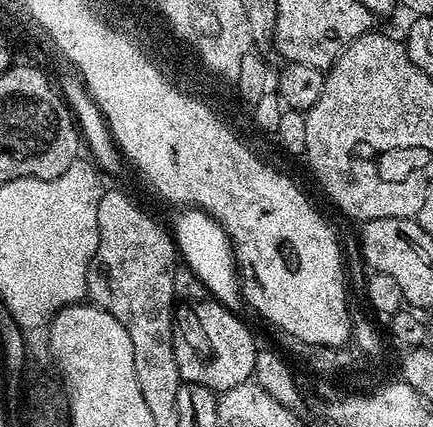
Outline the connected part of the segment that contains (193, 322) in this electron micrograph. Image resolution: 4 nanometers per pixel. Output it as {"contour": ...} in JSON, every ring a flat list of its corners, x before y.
{"contour":[[213,298,197,300,196,302,182,302,175,307,174,310,174,325,172,326,172,350,176,354,176,366,180,370,180,378,187,384,195,384,196,386,208,386,216,394,227,392,232,386,240,386,247,383,254,375,254,363,260,351,259,345,254,345,254,336,250,333,250,328,244,321,238,317,237,311,231,310,222,303,219,303]]}

